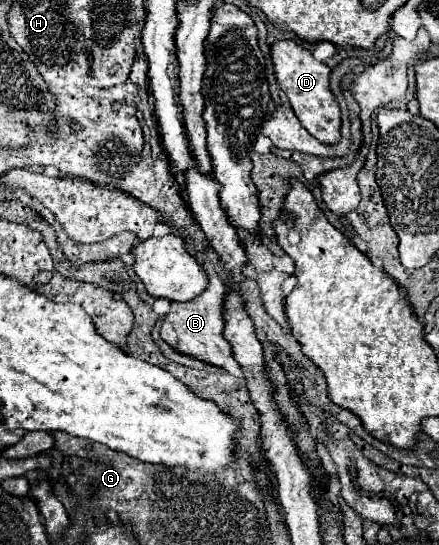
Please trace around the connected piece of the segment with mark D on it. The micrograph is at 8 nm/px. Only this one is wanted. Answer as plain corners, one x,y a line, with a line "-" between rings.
294,40
274,42
270,46
270,56
274,64
274,76
280,88
284,90
284,94
288,96
288,102
294,114
298,116
300,124
320,142
336,144
340,140
340,108
334,94
330,92
330,82
328,82
330,68
318,62
316,58
312,58
312,54
306,48
298,46

